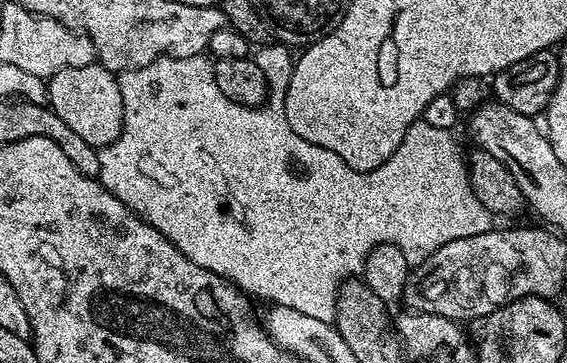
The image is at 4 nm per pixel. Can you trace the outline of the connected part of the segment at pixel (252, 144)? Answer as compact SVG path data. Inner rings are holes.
M160 56L141 68L124 70L118 75L121 99L124 101L123 131L112 143L99 150L99 173L97 175L97 181L110 194L117 196L117 200L125 203L131 213L138 214L153 229L164 234L193 264L197 264L206 270L211 270L215 274L220 274L222 278L230 280L234 285L236 282L240 286L240 288L238 287L240 291L245 290L249 294L256 294L259 298L268 298L271 304L296 309L297 312L301 312L305 316L313 316L316 320L334 323L339 287L344 282L362 275L365 260L375 246L388 242L397 248L401 248L401 252L405 252L408 267L414 268L415 256L417 256L415 248L421 248L421 254L426 254L429 257L433 256L433 252L437 252L437 248L441 248L453 240L461 240L459 234L471 232L472 235L475 235L475 230L480 230L483 234L486 230L492 229L493 215L482 203L475 202L474 190L468 178L468 167L465 165L463 158L462 160L459 159L459 146L455 143L454 137L456 135L452 131L435 128L435 132L425 134L427 150L425 150L423 160L419 164L415 164L417 168L413 172L413 188L407 188L407 190L397 192L397 194L395 192L385 194L385 200L381 200L377 204L369 202L369 200L367 202L349 200L347 196L341 196L341 194L333 192L335 190L335 186L333 186L335 178L329 178L331 172L327 170L327 166L321 164L323 160L321 160L319 146L301 141L293 132L293 128L289 128L287 117L283 111L282 97L276 96L275 99L272 97L270 101L260 105L258 108L242 106L239 102L225 97L221 92L221 88L217 88L214 69L209 65L209 62L207 66L206 61L208 62L208 59L203 56L194 58ZM291 158L296 158L303 165L303 174L298 174L295 171L295 162ZM421 202L433 202L431 204L431 214L433 214L431 216L433 218L431 236L433 238L429 242L421 240Z

